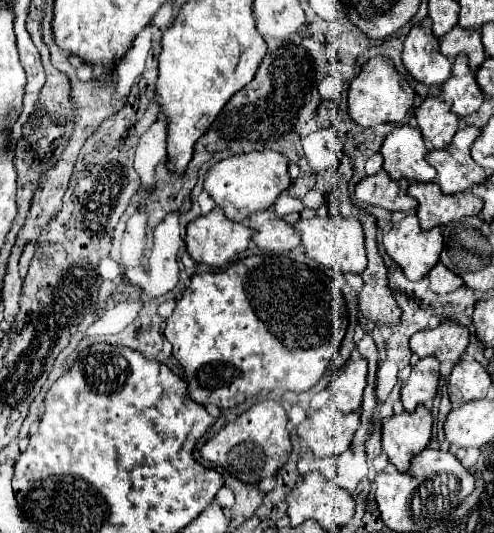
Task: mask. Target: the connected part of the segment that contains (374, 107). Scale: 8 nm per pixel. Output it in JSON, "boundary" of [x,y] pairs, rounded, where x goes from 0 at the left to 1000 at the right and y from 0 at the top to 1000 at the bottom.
{"boundary":[[[765,103],[741,114],[729,137],[713,148],[704,163],[704,212],[733,238],[757,238],[765,231],[814,231],[826,208],[838,201],[842,174],[826,159],[822,141],[802,133],[789,111]]]}

